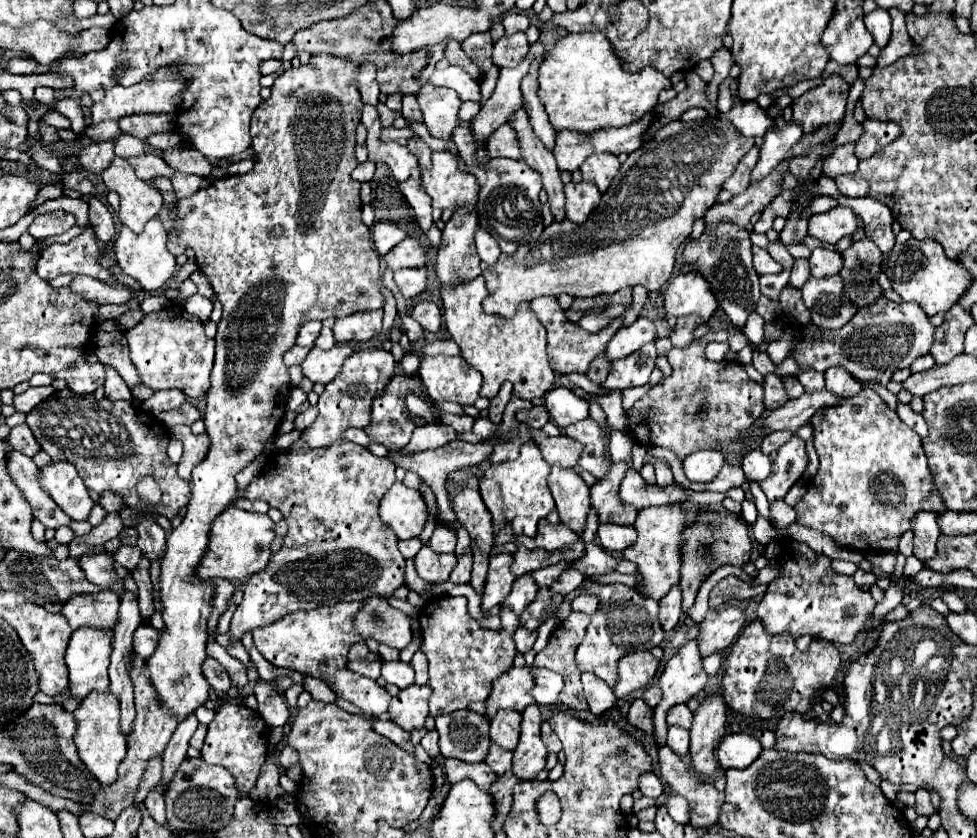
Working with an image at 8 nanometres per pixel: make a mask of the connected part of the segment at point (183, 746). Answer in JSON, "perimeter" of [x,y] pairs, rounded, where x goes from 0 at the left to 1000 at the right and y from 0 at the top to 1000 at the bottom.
{"perimeter":[[[195,852],[195,857],[187,859],[187,864],[183,864],[181,871],[177,874],[177,878],[175,878],[175,883],[167,897],[167,909],[165,909],[167,912],[167,926],[165,926],[163,936],[157,938],[159,945],[163,945],[163,947],[167,945],[167,938],[171,938],[177,931],[183,912],[191,905],[193,881],[202,871],[202,866],[204,866],[204,862],[202,862],[200,852]]]}

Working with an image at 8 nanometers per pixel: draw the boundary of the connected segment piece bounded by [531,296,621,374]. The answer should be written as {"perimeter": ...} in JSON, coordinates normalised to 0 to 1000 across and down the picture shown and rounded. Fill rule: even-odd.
{"perimeter":[[[556,353],[556,356],[548,356],[544,358],[544,370],[552,377],[554,387],[558,389],[560,394],[560,418],[562,418],[562,432],[564,432],[564,439],[568,444],[574,444],[574,446],[582,446],[582,444],[595,444],[599,446],[601,439],[603,439],[603,432],[619,418],[621,408],[627,403],[627,399],[636,391],[636,379],[627,382],[623,387],[623,391],[617,391],[613,399],[601,399],[597,396],[593,389],[589,389],[586,384],[582,384],[578,379],[578,372],[574,370],[572,360],[564,353]]]}

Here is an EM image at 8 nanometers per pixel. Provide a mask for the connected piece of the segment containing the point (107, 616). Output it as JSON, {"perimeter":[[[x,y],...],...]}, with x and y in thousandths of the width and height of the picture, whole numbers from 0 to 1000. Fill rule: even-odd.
{"perimeter":[[[114,704],[99,709],[75,709],[62,726],[62,733],[71,740],[73,749],[79,752],[83,747],[101,747],[116,745],[120,740],[122,711]]]}

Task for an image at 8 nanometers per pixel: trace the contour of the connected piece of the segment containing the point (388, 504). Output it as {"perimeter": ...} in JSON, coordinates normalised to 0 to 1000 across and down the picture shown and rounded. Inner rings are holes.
{"perimeter":[[[404,575],[390,594],[388,616],[408,644],[419,644],[431,637],[437,623],[437,604],[429,585],[417,582],[412,575]]]}

